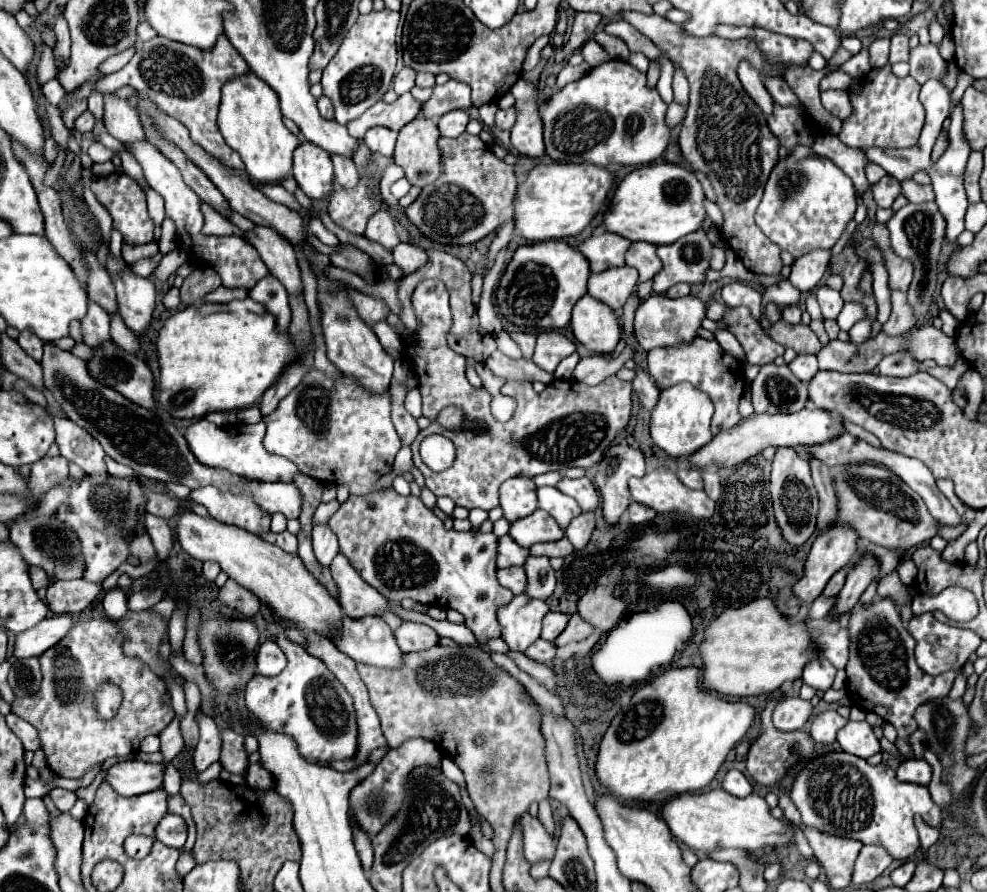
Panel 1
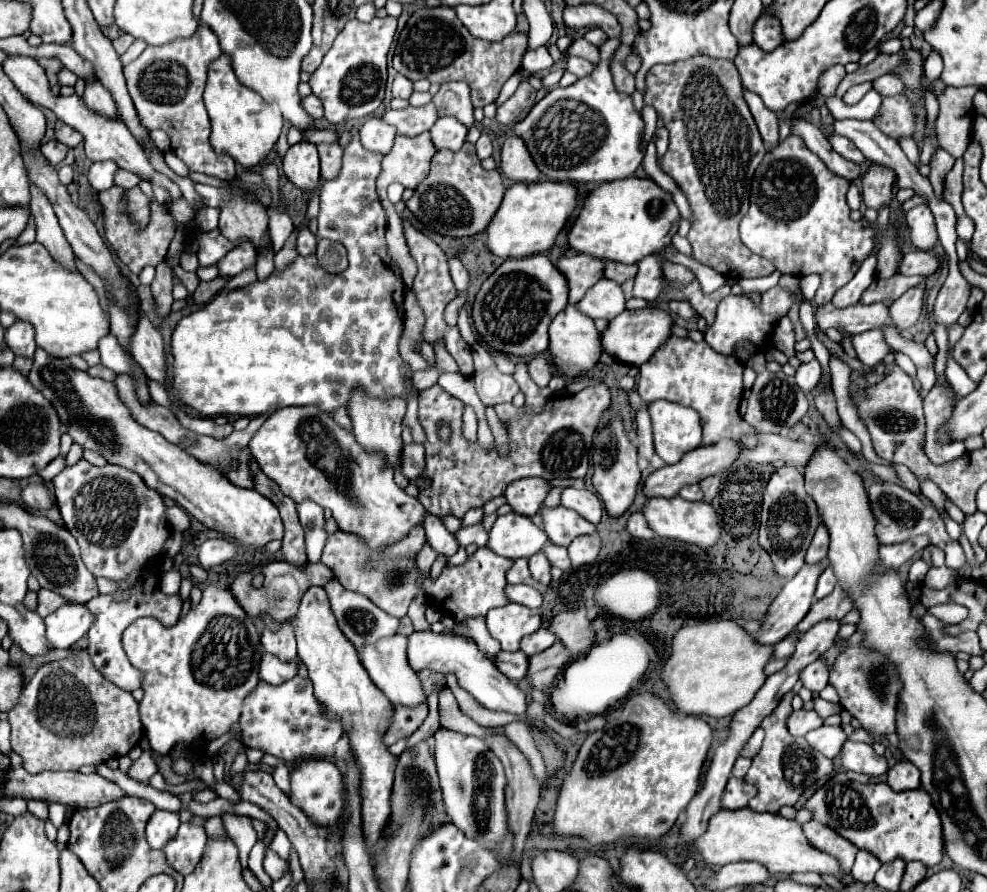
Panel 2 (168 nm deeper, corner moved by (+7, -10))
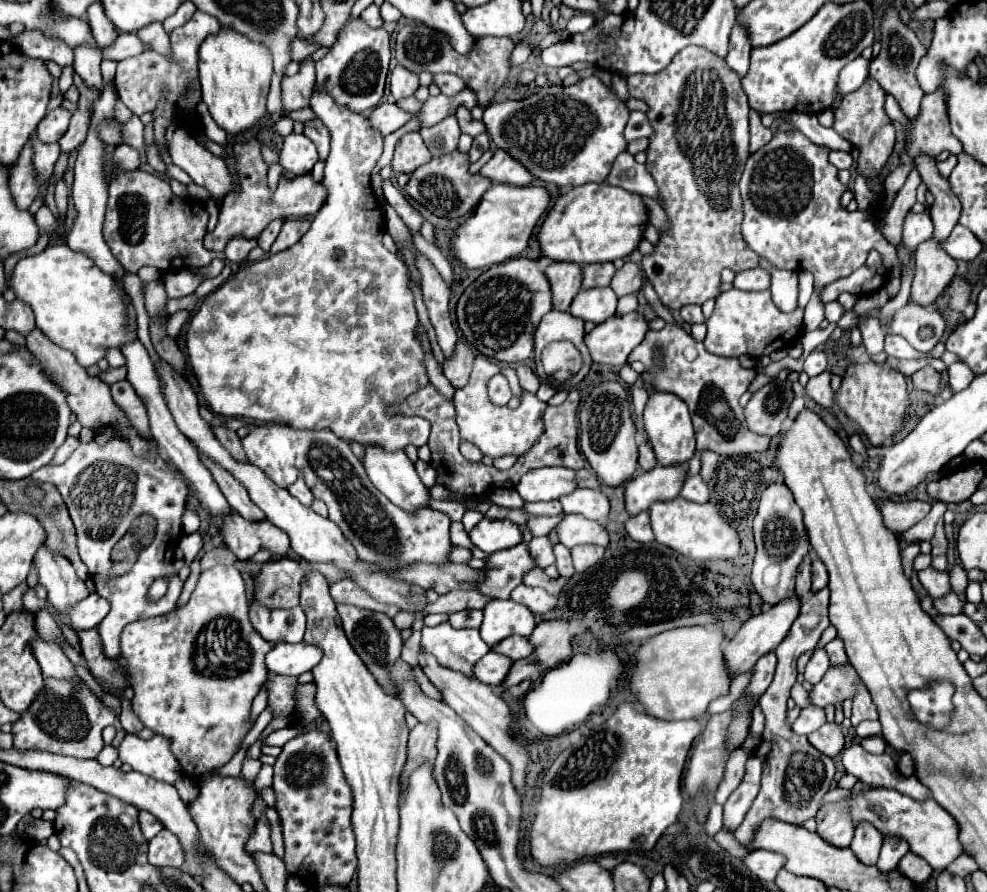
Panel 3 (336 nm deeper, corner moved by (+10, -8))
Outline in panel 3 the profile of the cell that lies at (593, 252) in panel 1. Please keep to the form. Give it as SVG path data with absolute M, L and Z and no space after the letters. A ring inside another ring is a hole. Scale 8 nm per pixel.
M555 261L545 269L545 275L551 283L553 291L553 309L569 311L571 301L581 291L583 283L583 267L579 263Z

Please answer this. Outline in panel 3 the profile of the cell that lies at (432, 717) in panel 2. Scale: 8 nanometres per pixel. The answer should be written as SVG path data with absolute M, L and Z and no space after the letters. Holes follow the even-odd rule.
M413 631L411 637L405 642L401 651L401 658L411 666L419 666L418 655L421 641L420 631Z

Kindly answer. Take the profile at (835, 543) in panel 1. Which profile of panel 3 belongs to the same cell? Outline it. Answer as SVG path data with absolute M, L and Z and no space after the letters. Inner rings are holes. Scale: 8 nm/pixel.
M797 595L789 597L789 599L783 599L779 601L777 605L773 605L769 611L763 611L759 615L753 615L741 629L739 633L725 645L725 661L729 665L729 673L731 677L739 675L739 673L745 673L749 671L757 659L769 651L773 651L779 641L783 641L783 637L789 633L795 617L799 615L799 609L801 609L801 599Z

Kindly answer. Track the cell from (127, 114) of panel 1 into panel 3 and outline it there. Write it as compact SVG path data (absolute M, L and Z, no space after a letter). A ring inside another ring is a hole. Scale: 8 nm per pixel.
M75 49L75 73L85 81L87 87L95 91L103 91L103 77L99 71L101 57L95 49Z

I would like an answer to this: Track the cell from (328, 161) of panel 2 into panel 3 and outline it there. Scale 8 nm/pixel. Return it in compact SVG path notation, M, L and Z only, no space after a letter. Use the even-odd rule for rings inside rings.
M315 119L315 121L305 123L305 135L315 143L317 153L319 153L319 161L325 161L329 155L329 141L331 141L329 129L319 119Z

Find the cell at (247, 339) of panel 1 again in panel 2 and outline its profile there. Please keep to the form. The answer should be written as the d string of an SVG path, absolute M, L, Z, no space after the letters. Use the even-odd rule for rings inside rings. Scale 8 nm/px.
M350 127L350 143L344 147L344 157L342 157L342 169L340 175L332 181L324 181L320 187L320 213L318 213L318 231L316 231L316 241L320 239L330 239L330 241L338 241L348 249L348 259L350 265L348 269L344 269L342 273L328 273L318 265L316 255L298 255L286 269L276 271L266 279L266 281L254 281L248 287L242 289L224 289L222 293L218 293L214 299L208 301L204 307L200 307L198 311L186 315L180 319L180 323L176 325L174 333L172 333L172 355L174 355L174 379L172 379L172 391L176 395L178 401L182 401L184 405L192 407L194 411L198 411L202 417L218 417L218 415L238 415L238 417L258 417L264 413L274 413L282 407L302 407L302 405L316 405L320 411L326 413L334 413L338 407L348 407L350 403L350 395L356 389L366 391L368 397L378 397L378 399L408 399L410 391L416 391L414 385L408 385L404 381L404 373L402 373L402 365L404 359L400 357L398 351L398 341L402 335L402 327L404 327L404 281L402 281L402 271L396 265L396 261L388 255L386 249L386 213L378 201L376 195L376 177L380 175L380 163L382 163L382 155L378 155L376 151L366 151L358 139L358 127Z

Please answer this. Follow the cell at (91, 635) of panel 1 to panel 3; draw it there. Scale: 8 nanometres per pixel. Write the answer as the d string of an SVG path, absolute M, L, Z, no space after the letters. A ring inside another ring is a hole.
M47 677L45 687L39 691L27 711L21 713L13 723L13 745L17 747L17 751L37 749L57 755L69 755L75 759L95 759L103 749L101 731L107 725L113 725L117 729L113 747L119 747L127 733L121 727L119 715L113 707L105 705L85 681L59 681Z

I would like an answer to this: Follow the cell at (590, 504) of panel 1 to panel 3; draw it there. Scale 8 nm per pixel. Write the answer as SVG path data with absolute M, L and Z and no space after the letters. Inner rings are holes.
M575 489L559 501L565 513L579 513L595 521L605 521L609 515L609 499L597 489Z

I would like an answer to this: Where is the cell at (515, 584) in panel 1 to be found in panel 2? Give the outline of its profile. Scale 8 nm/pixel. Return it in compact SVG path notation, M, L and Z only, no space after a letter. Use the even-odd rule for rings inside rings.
M508 585L506 593L508 593L510 601L526 605L530 609L538 609L542 605L542 595L538 591L534 591L532 587L526 587L526 585L514 585L514 587L510 587Z

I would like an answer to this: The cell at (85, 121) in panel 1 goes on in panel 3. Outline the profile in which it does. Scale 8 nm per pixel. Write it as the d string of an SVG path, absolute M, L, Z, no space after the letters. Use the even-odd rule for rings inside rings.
M63 107L53 109L53 111L51 111L47 117L43 117L43 121L37 125L39 139L41 139L43 143L55 143L55 141L59 141L59 137L67 131L69 119L71 119L71 115L65 113Z

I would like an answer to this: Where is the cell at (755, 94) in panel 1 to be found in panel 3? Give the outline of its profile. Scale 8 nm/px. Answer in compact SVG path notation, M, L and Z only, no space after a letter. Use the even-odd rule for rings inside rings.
M751 109L749 113L749 121L751 121L751 153L755 153L757 149L771 141L773 131L761 123L761 115L755 109Z

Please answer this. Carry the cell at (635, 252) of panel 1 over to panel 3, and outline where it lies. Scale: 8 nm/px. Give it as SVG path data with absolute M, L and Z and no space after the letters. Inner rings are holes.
M593 263L593 265L583 265L583 289L589 287L607 287L611 285L611 279L615 275L615 265L613 263Z

